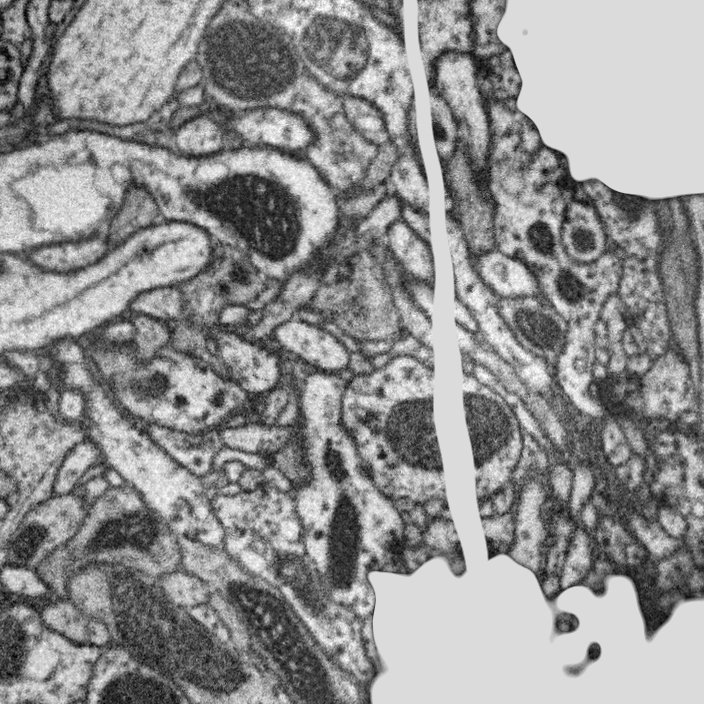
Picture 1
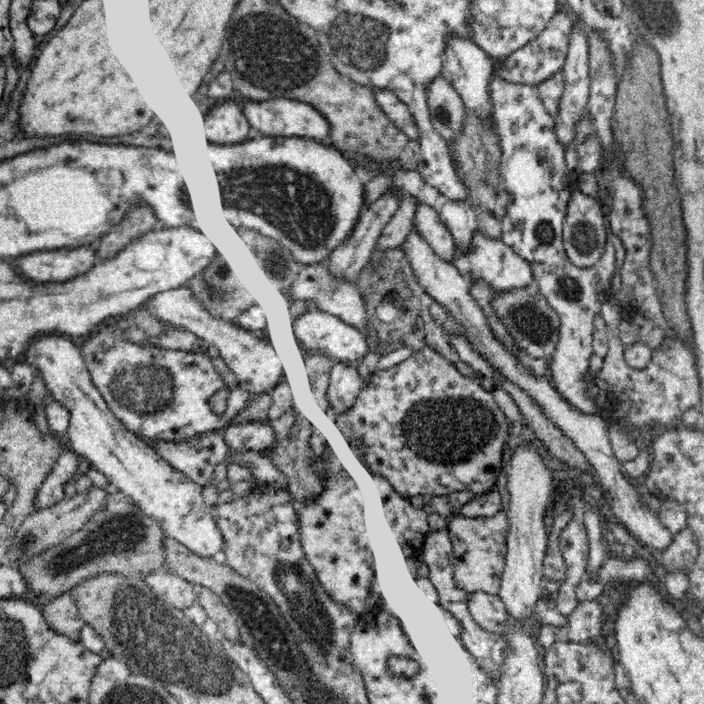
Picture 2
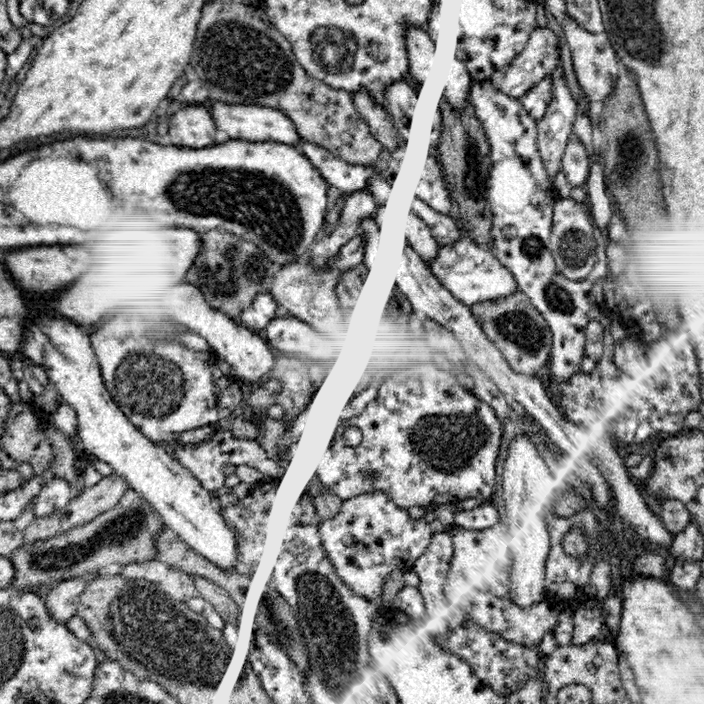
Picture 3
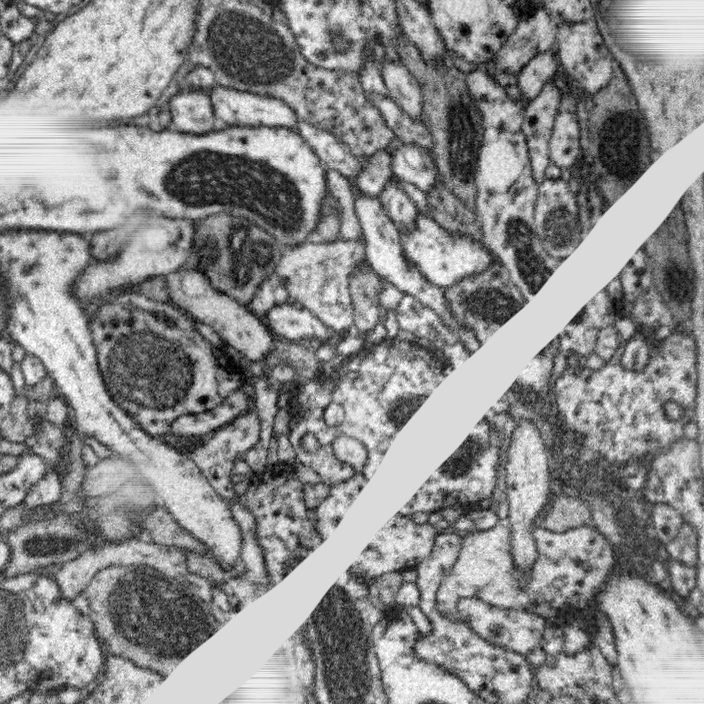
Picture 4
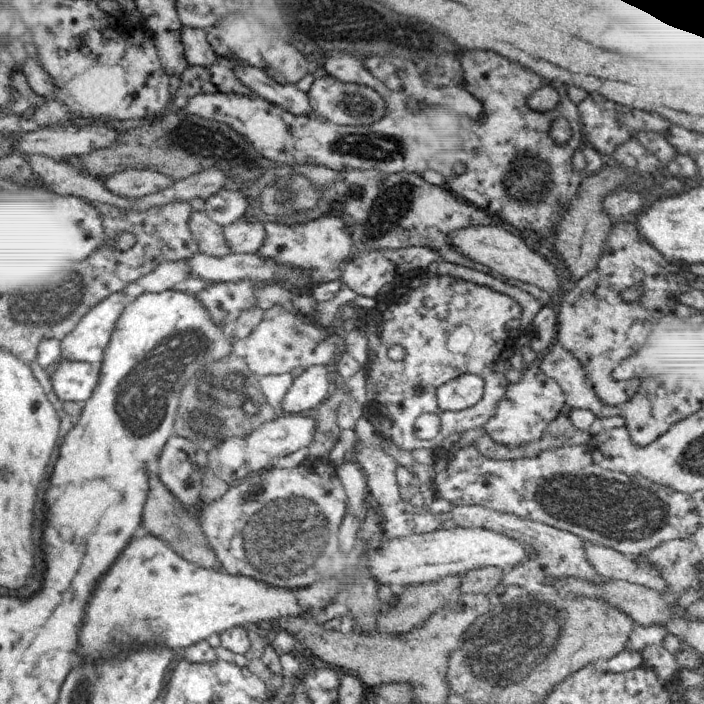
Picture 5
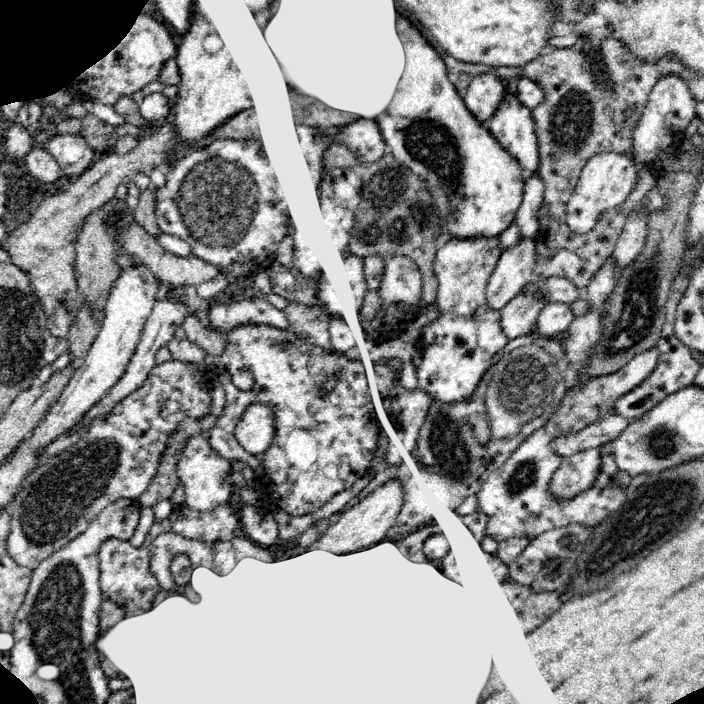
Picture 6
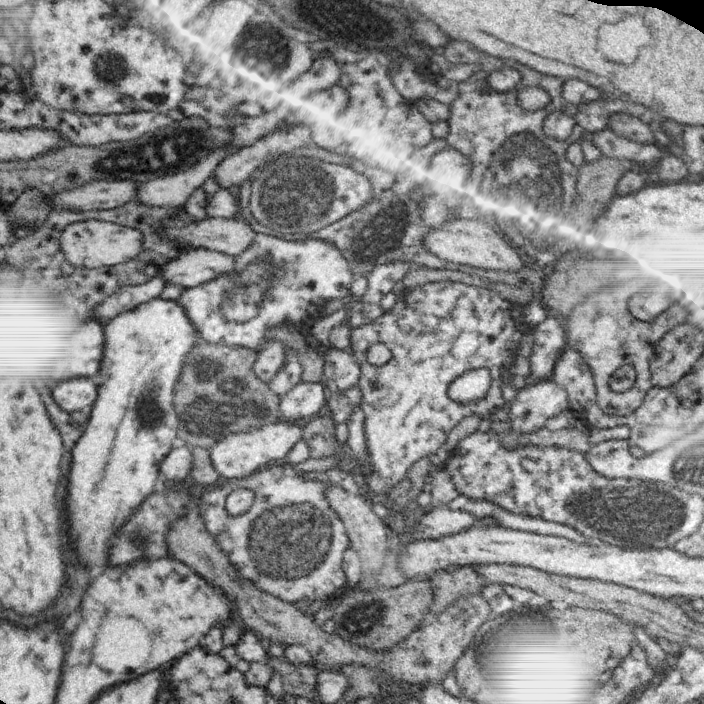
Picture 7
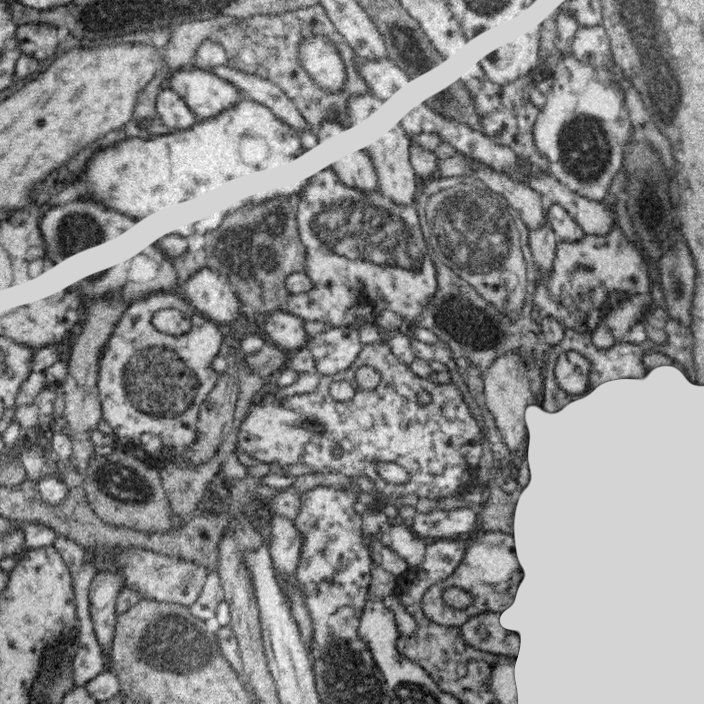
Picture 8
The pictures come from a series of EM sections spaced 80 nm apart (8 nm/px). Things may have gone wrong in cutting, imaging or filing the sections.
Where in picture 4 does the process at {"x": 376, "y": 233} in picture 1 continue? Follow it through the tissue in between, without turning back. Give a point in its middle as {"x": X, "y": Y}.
{"x": 316, "y": 274}

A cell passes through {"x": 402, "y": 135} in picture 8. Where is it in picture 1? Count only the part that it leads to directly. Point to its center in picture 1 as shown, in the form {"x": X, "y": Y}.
{"x": 412, "y": 251}

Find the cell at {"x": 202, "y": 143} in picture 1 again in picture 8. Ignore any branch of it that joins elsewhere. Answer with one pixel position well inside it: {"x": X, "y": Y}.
{"x": 175, "y": 112}

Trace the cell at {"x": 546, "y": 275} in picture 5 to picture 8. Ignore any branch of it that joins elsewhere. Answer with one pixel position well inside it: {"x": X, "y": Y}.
{"x": 507, "y": 389}

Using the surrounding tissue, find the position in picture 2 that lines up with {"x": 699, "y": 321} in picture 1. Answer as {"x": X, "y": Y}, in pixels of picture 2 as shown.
{"x": 696, "y": 320}

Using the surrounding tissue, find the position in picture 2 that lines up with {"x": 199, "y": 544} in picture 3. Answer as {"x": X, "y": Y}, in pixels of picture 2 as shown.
{"x": 195, "y": 547}

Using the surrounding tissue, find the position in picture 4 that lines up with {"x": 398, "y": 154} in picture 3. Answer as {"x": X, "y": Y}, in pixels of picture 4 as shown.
{"x": 404, "y": 144}

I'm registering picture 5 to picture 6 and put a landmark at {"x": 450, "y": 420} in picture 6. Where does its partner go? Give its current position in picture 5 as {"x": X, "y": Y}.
{"x": 358, "y": 234}

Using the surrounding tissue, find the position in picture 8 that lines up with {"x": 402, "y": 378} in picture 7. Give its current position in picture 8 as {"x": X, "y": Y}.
{"x": 359, "y": 413}

